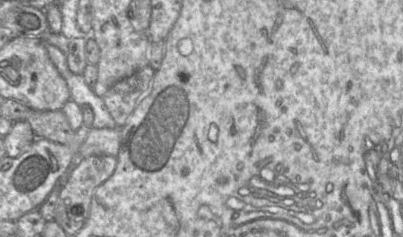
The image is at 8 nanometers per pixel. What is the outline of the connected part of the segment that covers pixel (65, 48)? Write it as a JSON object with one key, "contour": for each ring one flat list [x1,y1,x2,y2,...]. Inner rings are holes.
{"contour":[[48,30,36,38,39,38,45,44,59,48,66,56,67,66,70,72,81,75,88,65,85,54,87,37,89,36,68,39,61,33,54,34]]}

